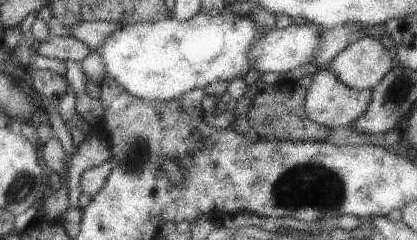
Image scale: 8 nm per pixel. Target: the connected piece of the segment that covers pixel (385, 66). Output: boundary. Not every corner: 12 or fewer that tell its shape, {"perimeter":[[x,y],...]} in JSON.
{"perimeter":[[362,36],[327,70],[373,90],[393,69],[380,39]]}

